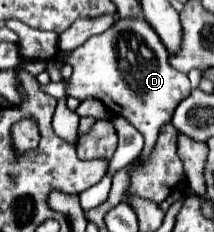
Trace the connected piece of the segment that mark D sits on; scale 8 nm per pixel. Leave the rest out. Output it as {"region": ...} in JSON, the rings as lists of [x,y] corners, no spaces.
{"region":[[[143,18],[117,20],[103,34],[91,36],[69,54],[69,64],[73,66],[73,74],[69,78],[67,96],[79,100],[97,98],[113,114],[129,120],[145,138],[143,156],[151,152],[159,130],[171,122],[177,104],[191,92],[189,78],[171,66],[169,52]]]}

